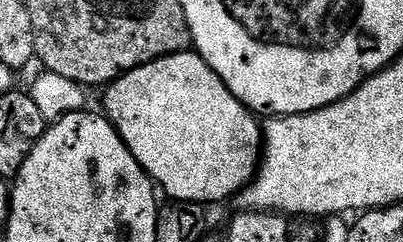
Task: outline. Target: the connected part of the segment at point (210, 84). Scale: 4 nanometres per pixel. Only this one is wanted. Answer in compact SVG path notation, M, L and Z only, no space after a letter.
M194 50L178 52L131 68L106 85L103 108L125 146L148 176L175 202L208 206L252 183L261 163L261 124L256 113L242 104Z

